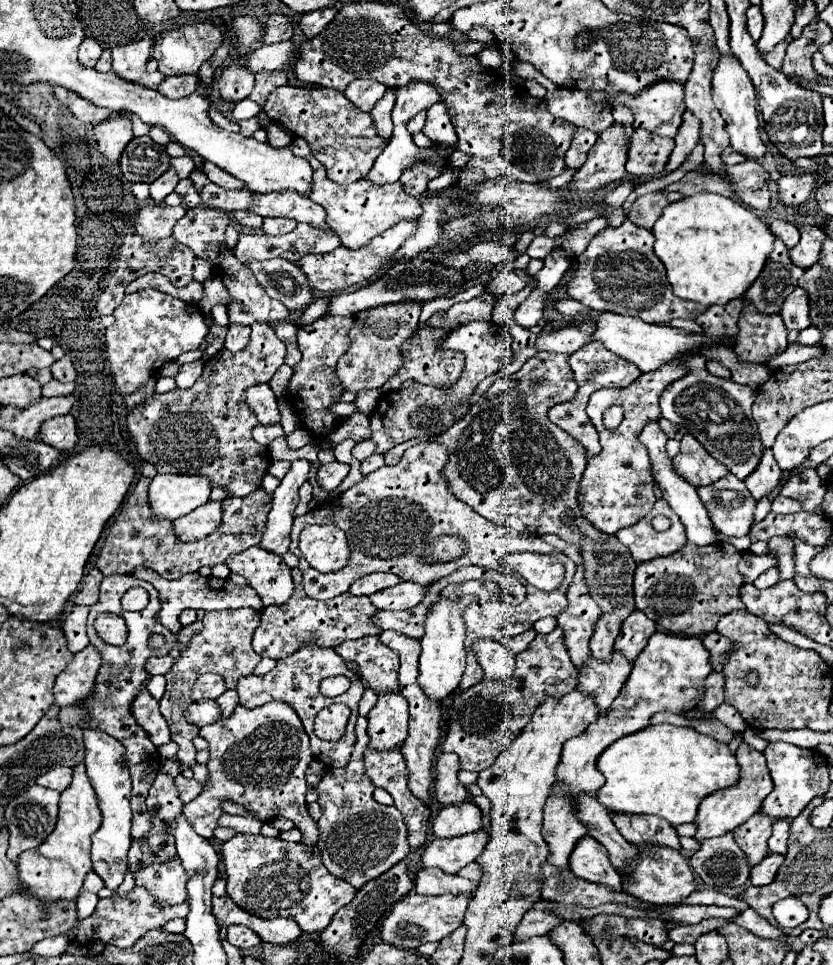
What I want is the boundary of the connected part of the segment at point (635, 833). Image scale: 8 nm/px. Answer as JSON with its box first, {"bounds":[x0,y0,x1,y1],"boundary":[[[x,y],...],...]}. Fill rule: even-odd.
{"bounds":[612,815,680,851],"boundary":[[[612,815],[614,825],[618,831],[628,839],[632,845],[644,851],[644,847],[672,847],[680,851],[680,841],[676,829],[654,815]]]}

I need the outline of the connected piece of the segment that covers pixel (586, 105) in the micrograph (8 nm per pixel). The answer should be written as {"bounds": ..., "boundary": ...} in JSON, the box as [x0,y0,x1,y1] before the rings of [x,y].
{"bounds":[546,89,614,135],"boundary":[[[560,89],[554,95],[546,95],[546,105],[554,117],[562,117],[572,125],[596,131],[596,135],[614,123],[610,107],[592,103],[588,95],[578,89]]]}

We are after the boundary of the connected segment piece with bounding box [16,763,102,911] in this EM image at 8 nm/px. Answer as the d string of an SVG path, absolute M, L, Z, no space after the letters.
M78 763L74 767L72 785L66 791L62 791L56 829L46 837L44 843L40 843L36 849L24 851L16 861L18 879L24 885L22 893L40 899L44 905L44 911L54 901L76 901L82 889L82 881L92 869L90 837L94 831L98 831L100 823L102 823L102 815L98 807L98 795L92 789L84 763Z

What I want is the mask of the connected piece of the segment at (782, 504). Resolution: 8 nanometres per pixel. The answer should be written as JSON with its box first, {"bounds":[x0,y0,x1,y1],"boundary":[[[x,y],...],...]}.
{"bounds":[772,495,804,515],"boundary":[[[782,495],[772,499],[772,513],[784,513],[786,515],[786,513],[800,513],[800,511],[804,511],[804,509],[794,499],[788,499]]]}

